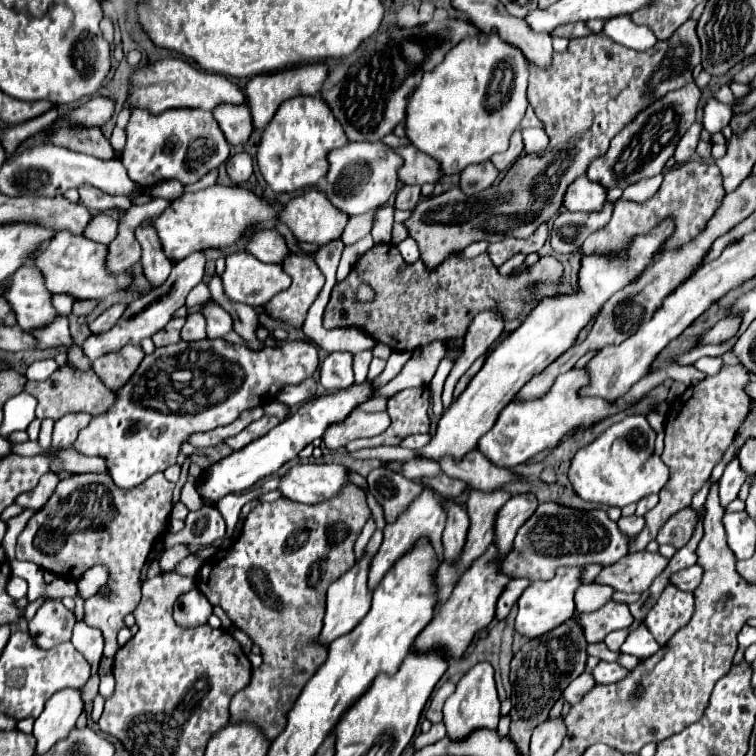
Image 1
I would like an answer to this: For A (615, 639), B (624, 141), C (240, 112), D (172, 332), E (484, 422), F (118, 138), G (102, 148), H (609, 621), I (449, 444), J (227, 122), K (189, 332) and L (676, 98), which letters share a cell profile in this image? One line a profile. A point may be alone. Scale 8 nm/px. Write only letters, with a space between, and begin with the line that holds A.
A
B L
C J
D
E I
F
G
H
K

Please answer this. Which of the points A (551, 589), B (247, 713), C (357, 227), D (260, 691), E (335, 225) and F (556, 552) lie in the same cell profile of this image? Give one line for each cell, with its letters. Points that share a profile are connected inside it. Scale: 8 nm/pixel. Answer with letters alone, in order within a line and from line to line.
A
B D
C
E
F

